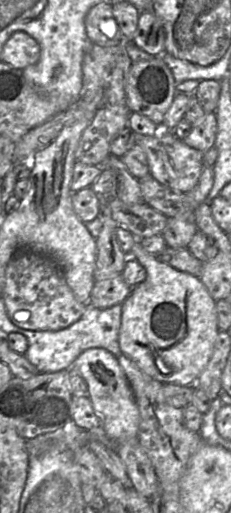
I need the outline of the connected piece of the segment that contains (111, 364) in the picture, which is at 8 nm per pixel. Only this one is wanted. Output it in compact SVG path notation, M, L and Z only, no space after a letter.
M103 348L83 351L73 362L88 386L88 398L94 410L101 416L106 436L117 445L137 437L139 430L139 410L124 371L117 357Z

